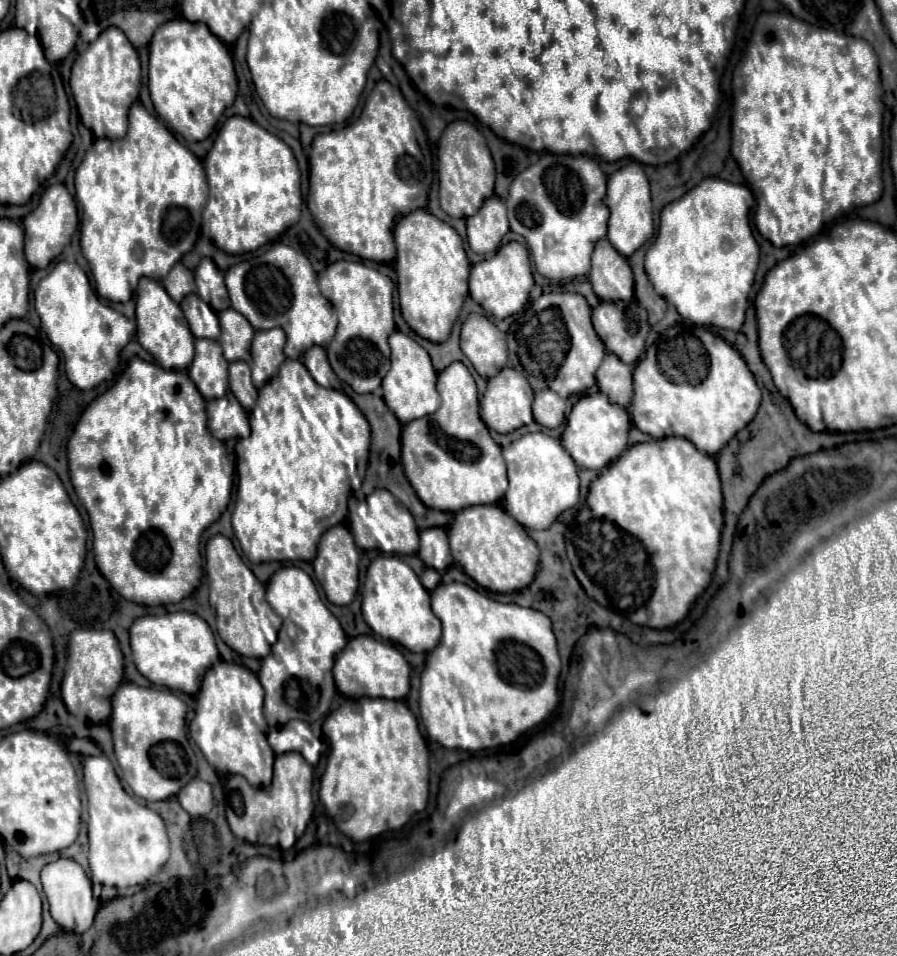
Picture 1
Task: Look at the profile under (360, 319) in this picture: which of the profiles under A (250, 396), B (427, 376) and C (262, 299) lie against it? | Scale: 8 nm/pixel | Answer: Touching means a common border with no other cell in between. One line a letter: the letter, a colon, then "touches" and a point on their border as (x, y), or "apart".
A: apart
B: touches (389, 358)
C: touches (332, 307)

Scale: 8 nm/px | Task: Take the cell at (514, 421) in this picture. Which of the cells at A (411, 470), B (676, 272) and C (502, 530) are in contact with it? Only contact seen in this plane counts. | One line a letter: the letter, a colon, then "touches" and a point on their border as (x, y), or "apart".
A: touches (482, 416)
B: apart
C: apart

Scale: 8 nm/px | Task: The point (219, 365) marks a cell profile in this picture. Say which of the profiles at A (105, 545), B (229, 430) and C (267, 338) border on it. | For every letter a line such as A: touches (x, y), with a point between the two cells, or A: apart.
A: touches (195, 386)
B: touches (219, 397)
C: apart

